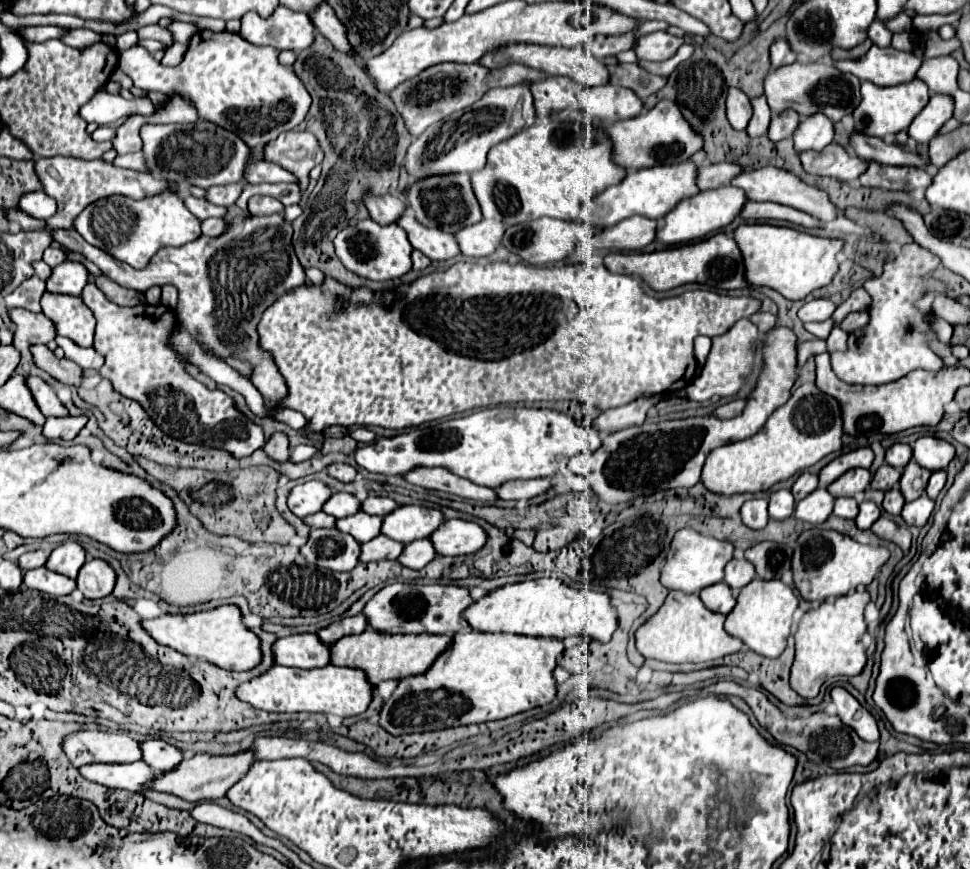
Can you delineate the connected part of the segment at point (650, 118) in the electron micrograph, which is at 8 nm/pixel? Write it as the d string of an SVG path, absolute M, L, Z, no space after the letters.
M658 102L652 110L648 110L644 116L636 116L630 120L620 120L614 124L602 124L604 130L608 130L610 140L614 142L614 162L630 168L650 168L660 164L678 164L688 160L692 154L702 150L704 138L702 134L694 132L688 120L682 116L678 106L674 102Z

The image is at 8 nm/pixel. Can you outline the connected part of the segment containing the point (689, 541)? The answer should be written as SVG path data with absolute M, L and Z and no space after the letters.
M682 528L674 534L674 538L670 542L670 550L666 554L660 582L668 590L680 590L684 594L698 594L702 588L722 582L724 566L732 558L732 552L734 552L734 546L730 542L702 536L700 532L696 532L692 528Z

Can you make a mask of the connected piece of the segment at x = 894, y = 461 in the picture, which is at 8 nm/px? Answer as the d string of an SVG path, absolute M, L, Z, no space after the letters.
M894 444L886 450L886 464L894 468L904 468L912 458L912 448L908 444Z

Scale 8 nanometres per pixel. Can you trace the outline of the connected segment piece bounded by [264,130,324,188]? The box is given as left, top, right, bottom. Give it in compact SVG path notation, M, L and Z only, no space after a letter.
M290 130L264 146L264 158L292 172L304 188L308 184L310 170L322 162L324 152L312 132Z

